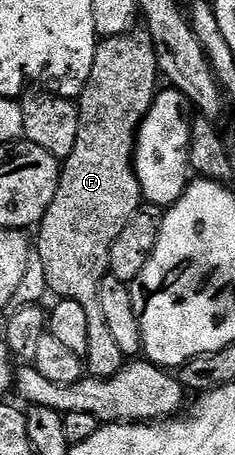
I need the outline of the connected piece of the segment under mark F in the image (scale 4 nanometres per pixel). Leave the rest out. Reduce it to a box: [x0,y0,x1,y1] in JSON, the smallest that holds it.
[34,28,158,378]

